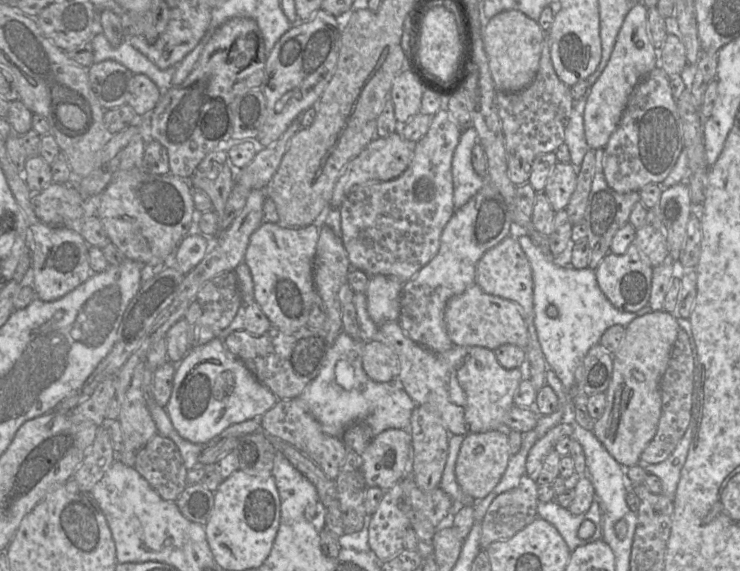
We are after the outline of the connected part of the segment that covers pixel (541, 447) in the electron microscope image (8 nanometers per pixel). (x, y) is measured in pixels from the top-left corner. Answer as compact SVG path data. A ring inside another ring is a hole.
M560 423L539 439L529 451L526 461L526 474L536 478L548 453L555 448L563 437L572 437L574 428L570 424Z

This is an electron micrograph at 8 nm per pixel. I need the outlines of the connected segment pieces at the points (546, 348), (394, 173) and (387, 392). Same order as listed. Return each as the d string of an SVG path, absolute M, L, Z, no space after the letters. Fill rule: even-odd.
M522 234L517 238L523 252L525 253L533 273L533 301L534 301L534 325L536 328L539 343L541 345L547 371L552 369L560 379L565 391L569 393L573 401L576 392L575 371L580 365L591 347L597 345L603 333L613 325L622 325L627 327L634 319L649 314L651 307L648 305L637 312L623 312L615 308L601 291L595 270L590 267L583 269L575 269L573 267L562 267L553 262L553 257L547 257L541 249L526 234ZM549 306L555 306L558 309L558 317L552 319L547 316L546 309Z
M395 131L386 137L375 137L355 158L345 166L335 184L329 206L340 208L351 189L366 182L382 182L398 178L409 166L415 142L406 140Z
M341 331L336 337L333 345L327 352L326 358L318 375L305 387L300 398L311 415L320 423L325 433L342 438L344 431L352 424L358 422L366 423L372 435L391 429L408 430L412 411L417 406L397 381L375 382L364 372L362 367L362 354L364 342L362 339L353 339L346 332Z

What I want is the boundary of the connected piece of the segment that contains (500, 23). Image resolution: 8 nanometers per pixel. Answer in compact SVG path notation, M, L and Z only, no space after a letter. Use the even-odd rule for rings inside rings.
M505 10L490 18L482 29L484 49L496 91L519 92L534 80L546 32L519 10Z

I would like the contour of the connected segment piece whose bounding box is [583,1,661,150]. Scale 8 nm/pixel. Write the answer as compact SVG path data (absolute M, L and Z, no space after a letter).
M635 2L627 13L618 33L610 59L593 84L584 109L584 132L591 149L604 148L617 128L628 97L638 82L659 66L661 48L654 48L649 38L648 8Z

